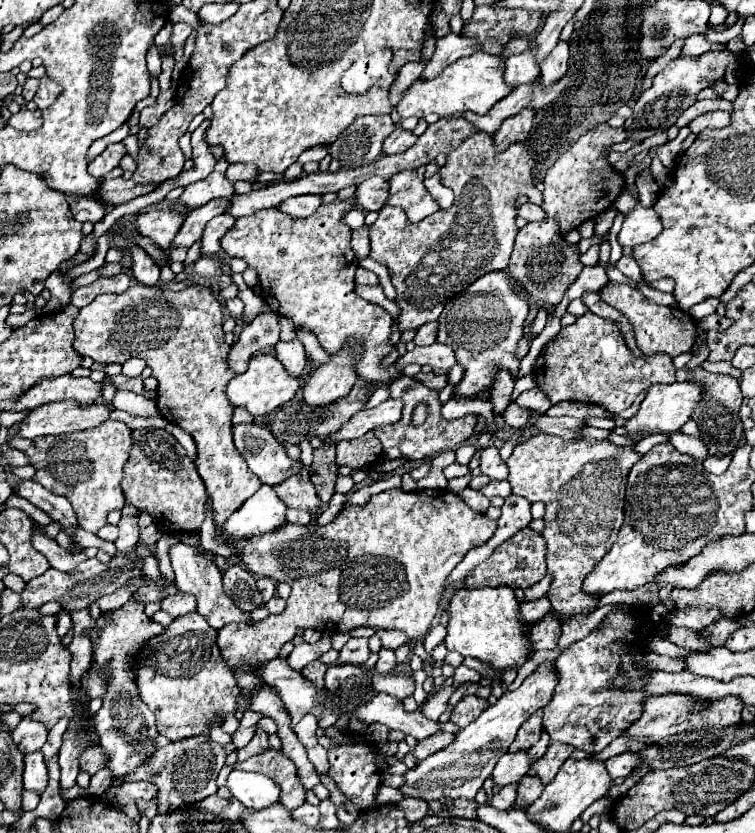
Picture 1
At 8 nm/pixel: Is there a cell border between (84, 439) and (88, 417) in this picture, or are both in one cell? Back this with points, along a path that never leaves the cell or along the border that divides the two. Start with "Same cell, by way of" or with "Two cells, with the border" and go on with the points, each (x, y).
Two cells, with the border (14, 429), (17, 436), (33, 439), (39, 436), (60, 436), (66, 433), (78, 432), (82, 429), (94, 428), (101, 425), (106, 419), (109, 419)

